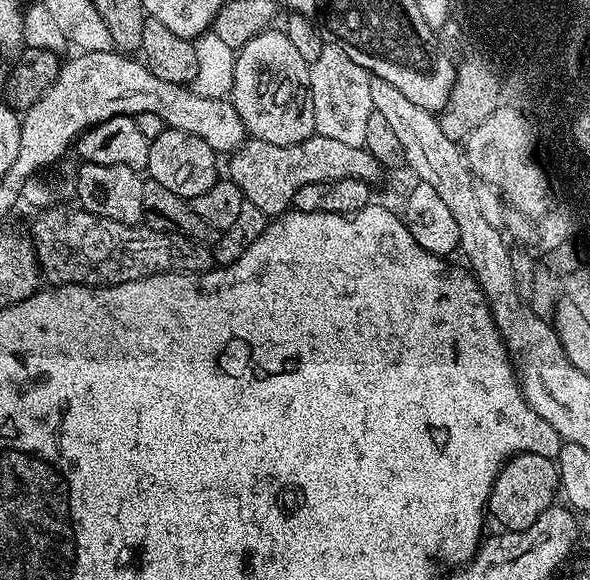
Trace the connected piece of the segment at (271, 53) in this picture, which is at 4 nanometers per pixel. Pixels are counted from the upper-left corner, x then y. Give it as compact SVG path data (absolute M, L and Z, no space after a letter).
M265 30L236 52L232 103L236 114L240 114L247 133L253 139L267 140L276 146L288 146L304 142L309 136L315 135L314 107L310 97L310 69L304 58L300 58L292 42L288 42L285 31L274 31Z

